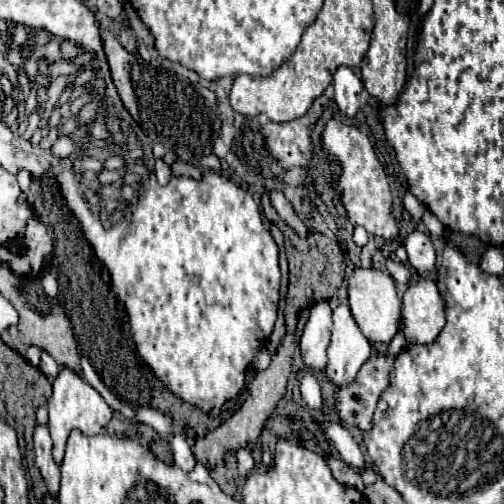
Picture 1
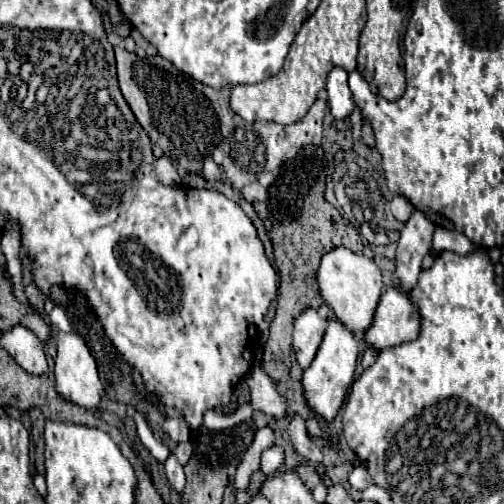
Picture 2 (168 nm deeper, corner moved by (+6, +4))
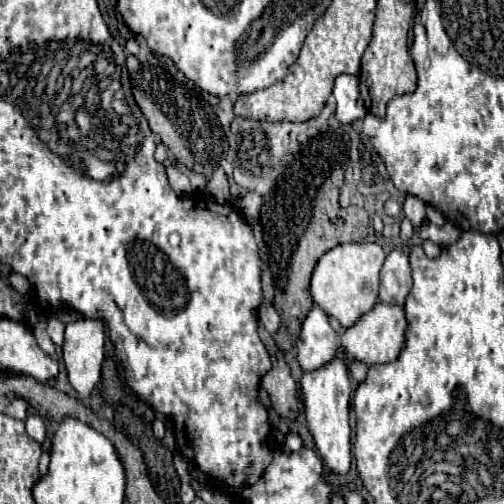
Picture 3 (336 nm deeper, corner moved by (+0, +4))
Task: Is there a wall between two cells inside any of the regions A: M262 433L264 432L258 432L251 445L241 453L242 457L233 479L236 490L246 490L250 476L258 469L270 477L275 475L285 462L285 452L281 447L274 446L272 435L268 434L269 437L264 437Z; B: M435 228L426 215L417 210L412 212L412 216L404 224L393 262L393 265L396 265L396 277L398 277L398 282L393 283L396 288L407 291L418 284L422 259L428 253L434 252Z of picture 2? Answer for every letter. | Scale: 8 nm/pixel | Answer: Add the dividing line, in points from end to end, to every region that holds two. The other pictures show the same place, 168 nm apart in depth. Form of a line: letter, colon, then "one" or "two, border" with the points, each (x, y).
A: two, border (273, 445), (270, 445), (261, 453), (259, 468)
B: one

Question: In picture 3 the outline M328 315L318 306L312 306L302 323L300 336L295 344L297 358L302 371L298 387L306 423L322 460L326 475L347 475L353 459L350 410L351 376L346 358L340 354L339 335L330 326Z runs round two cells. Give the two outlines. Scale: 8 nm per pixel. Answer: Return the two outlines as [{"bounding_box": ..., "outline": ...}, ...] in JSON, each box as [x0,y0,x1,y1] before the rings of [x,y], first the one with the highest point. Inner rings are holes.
[{"bounding_box":[295,306,340,371],"outline":[[[312,306],[302,323],[295,344],[302,371],[316,371],[340,355],[339,335],[330,326],[328,315],[318,306]]]},{"bounding_box":[298,355,353,477],"outline":[[[344,355],[334,356],[334,359],[324,367],[316,371],[303,372],[298,383],[300,401],[306,413],[307,427],[314,437],[315,451],[322,460],[326,475],[330,476],[332,473],[332,477],[347,475],[353,459],[350,433],[351,376],[346,364]]]}]

